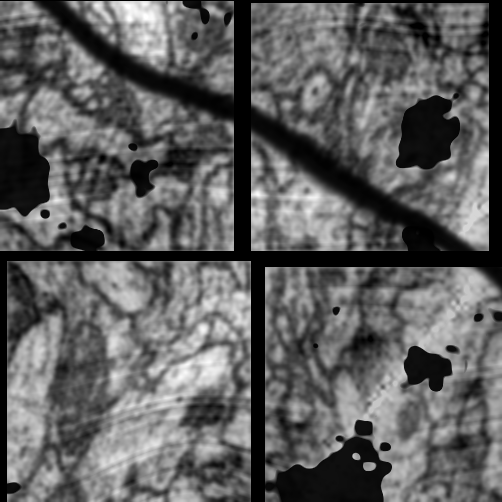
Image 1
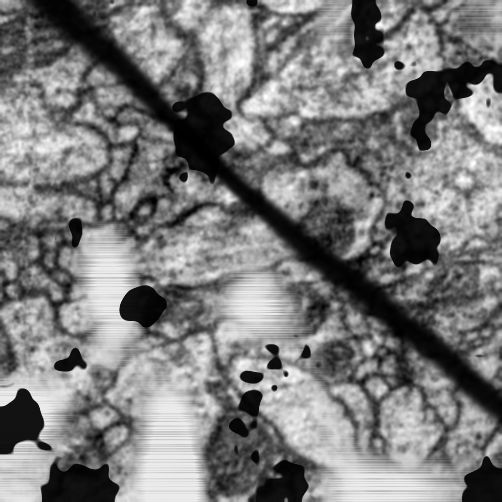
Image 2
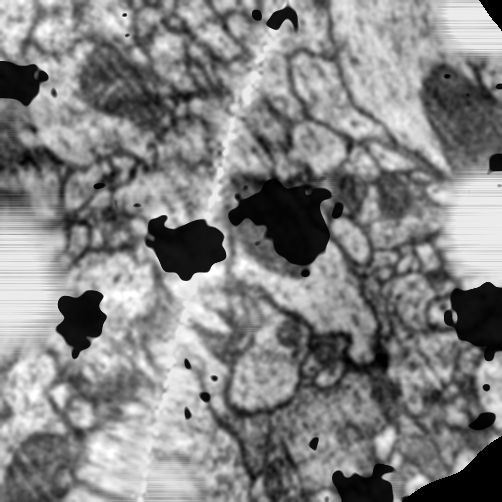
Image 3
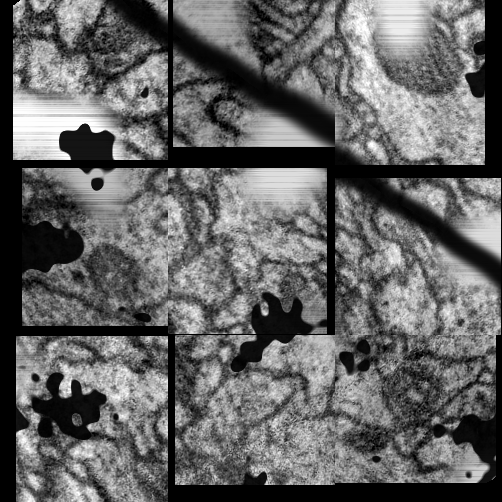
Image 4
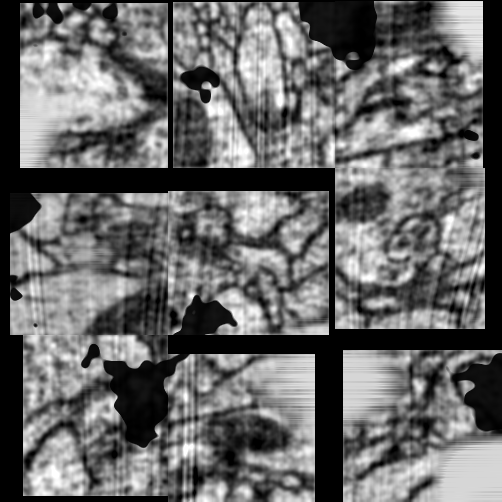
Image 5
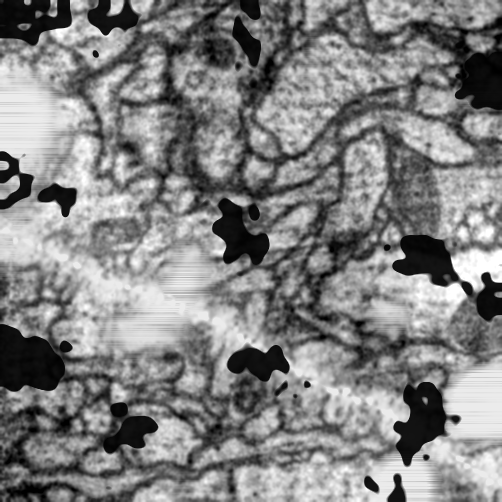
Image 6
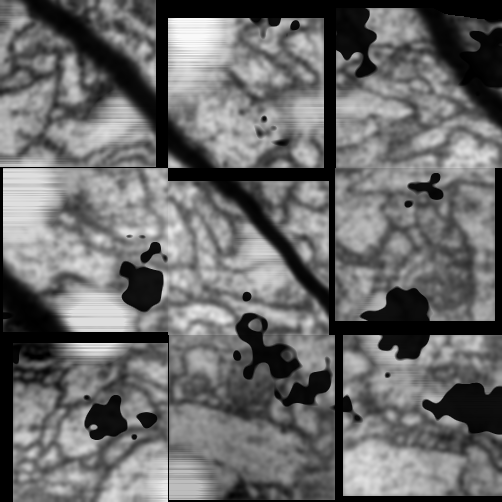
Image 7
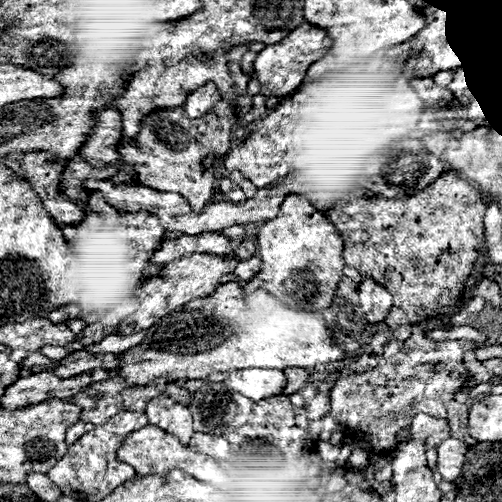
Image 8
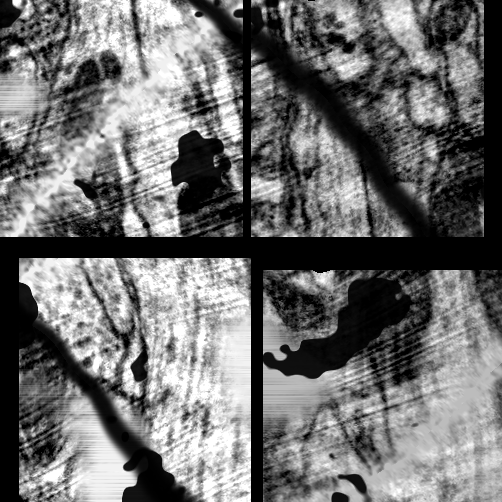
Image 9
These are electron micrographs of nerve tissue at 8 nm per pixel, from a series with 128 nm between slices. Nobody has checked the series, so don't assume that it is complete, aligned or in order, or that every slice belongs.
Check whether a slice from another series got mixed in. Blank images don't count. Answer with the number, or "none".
9

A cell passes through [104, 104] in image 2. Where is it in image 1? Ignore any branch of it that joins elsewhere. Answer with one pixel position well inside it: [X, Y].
[186, 286]

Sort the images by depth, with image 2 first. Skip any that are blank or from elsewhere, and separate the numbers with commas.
2, 1, 8, 3, 5, 4, 6, 7

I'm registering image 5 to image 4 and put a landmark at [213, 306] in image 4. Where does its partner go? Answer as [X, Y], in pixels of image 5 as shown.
[312, 304]

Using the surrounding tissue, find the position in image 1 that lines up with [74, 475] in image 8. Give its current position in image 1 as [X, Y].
[440, 396]

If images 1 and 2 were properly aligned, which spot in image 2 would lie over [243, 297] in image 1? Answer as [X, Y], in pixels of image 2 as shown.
[168, 166]

